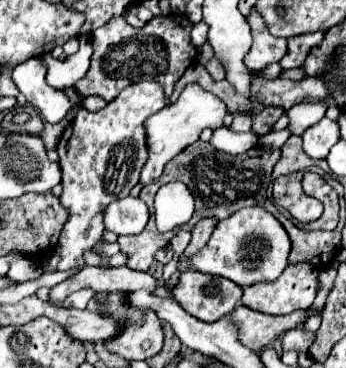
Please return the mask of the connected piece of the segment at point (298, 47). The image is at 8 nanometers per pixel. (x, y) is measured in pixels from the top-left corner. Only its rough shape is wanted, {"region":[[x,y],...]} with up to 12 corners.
{"region":[[324,32],[288,38],[282,68],[300,68],[308,50],[318,46]]}

